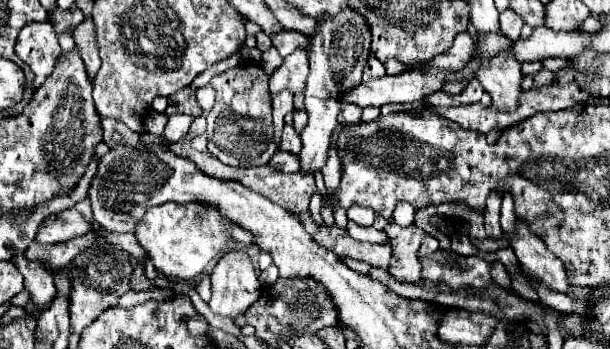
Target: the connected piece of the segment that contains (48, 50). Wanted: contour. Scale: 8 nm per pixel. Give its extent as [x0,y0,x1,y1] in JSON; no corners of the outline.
[16,21,60,89]

